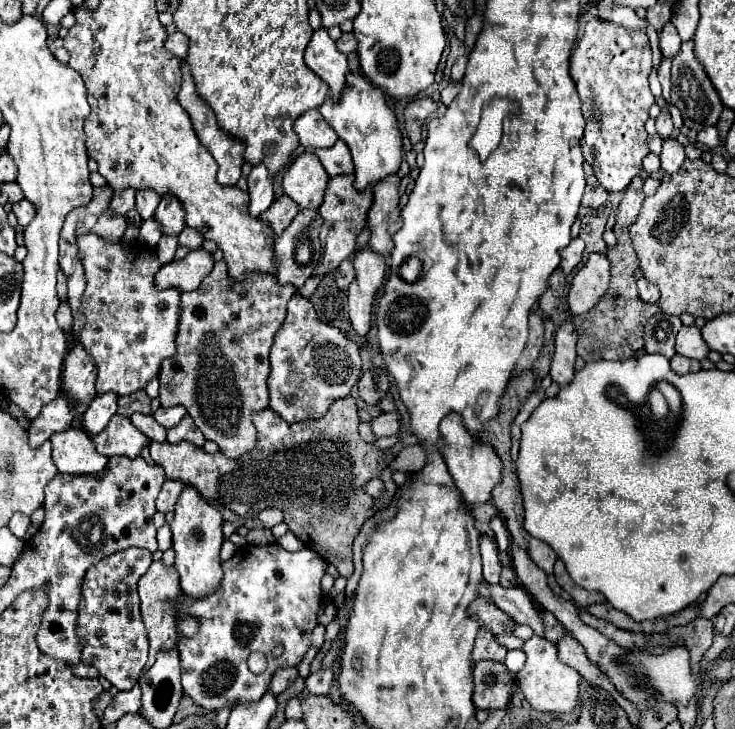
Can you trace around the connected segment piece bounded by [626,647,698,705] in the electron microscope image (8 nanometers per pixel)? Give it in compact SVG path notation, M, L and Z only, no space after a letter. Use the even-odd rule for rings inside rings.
M672 647L664 655L648 655L646 651L632 651L626 661L644 677L648 683L672 703L688 703L696 691L698 681L690 671L690 655L686 647Z

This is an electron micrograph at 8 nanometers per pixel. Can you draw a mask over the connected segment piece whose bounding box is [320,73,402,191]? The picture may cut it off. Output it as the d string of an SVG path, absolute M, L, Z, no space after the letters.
M348 73L346 89L340 101L334 103L332 99L326 99L320 107L320 113L352 151L352 159L356 165L354 187L358 191L364 191L370 185L374 187L386 177L398 173L402 163L402 131L384 93L374 87L366 77Z

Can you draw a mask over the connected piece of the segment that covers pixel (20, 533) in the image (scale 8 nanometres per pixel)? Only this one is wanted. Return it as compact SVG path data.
M22 513L12 515L12 519L10 519L10 523L8 523L10 531L12 531L18 539L22 539L22 537L24 537L24 533L26 533L28 525L30 525L30 517L28 517L28 515L22 515Z

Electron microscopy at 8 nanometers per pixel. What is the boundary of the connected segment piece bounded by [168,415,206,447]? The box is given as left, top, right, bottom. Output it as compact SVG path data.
M188 415L180 421L180 425L168 429L168 443L176 445L176 443L182 443L182 441L188 441L196 447L202 447L204 441L206 441L204 435L200 433L200 429L196 429L192 417L188 417Z

